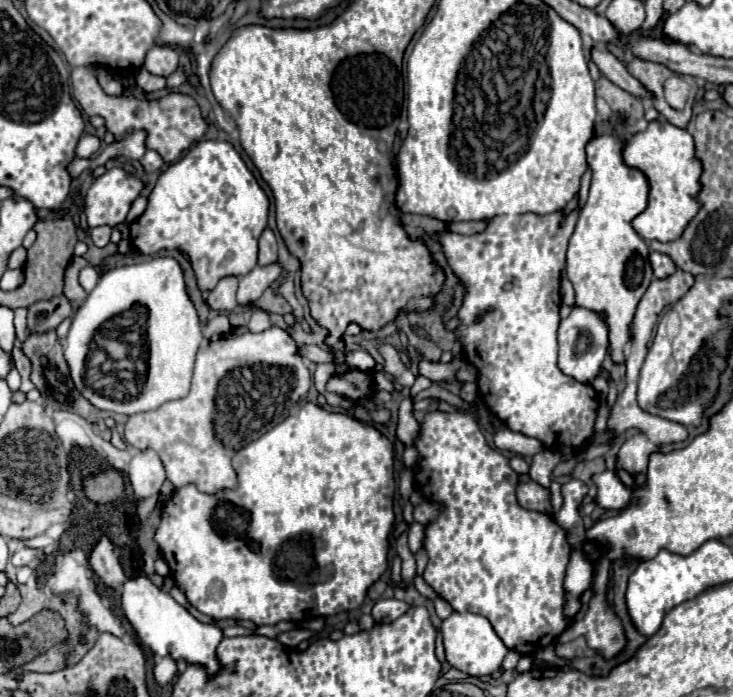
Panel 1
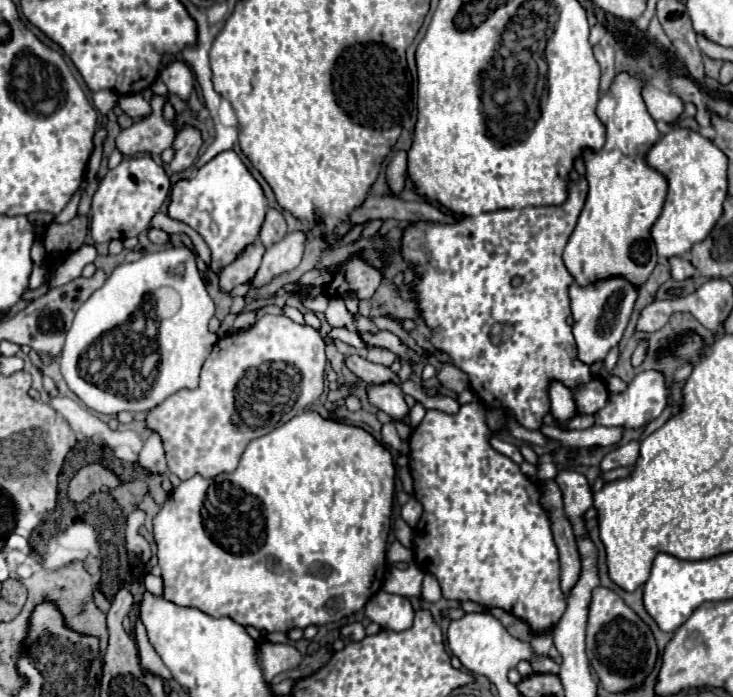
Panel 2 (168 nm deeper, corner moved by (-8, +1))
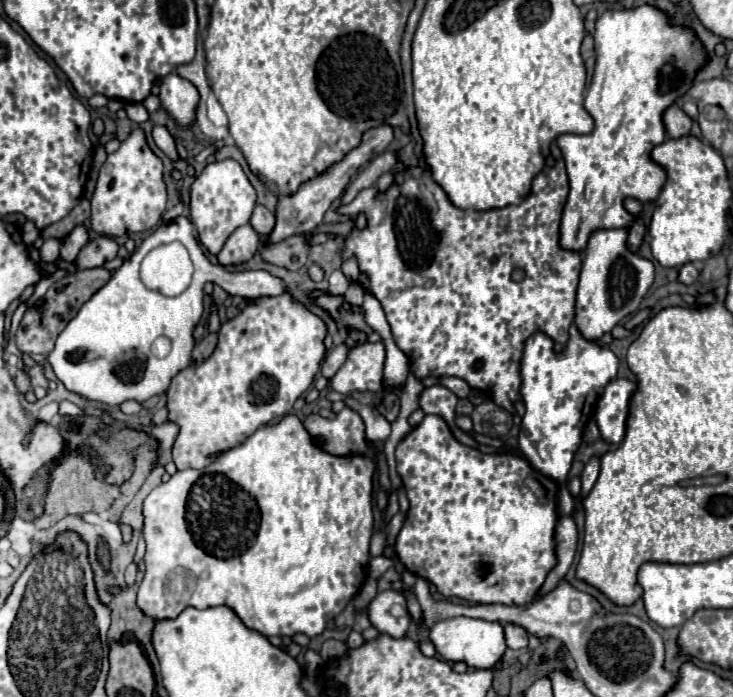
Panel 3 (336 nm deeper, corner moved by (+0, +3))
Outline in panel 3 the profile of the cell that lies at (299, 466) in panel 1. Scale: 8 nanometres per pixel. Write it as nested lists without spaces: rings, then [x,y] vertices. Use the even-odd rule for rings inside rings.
[[[286,415],[278,423],[262,425],[252,437],[246,439],[244,445],[238,445],[230,451],[220,453],[212,465],[196,471],[176,471],[170,481],[156,487],[144,501],[144,541],[146,541],[146,573],[144,581],[138,589],[138,607],[150,615],[152,619],[176,617],[186,607],[206,609],[216,605],[230,607],[246,627],[266,635],[266,637],[290,637],[294,633],[304,633],[308,637],[320,635],[326,623],[344,611],[344,607],[354,599],[354,595],[364,585],[368,577],[368,561],[370,561],[370,537],[374,531],[374,515],[372,515],[372,477],[374,477],[374,459],[368,455],[350,453],[346,457],[330,455],[316,445],[312,435],[306,431],[304,423],[296,415]]]

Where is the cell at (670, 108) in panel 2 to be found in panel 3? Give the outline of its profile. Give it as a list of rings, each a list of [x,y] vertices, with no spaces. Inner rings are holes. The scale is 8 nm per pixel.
[[[672,105],[668,107],[668,111],[664,111],[664,127],[668,137],[678,139],[682,135],[688,135],[690,125],[692,125],[692,119],[678,105]]]

